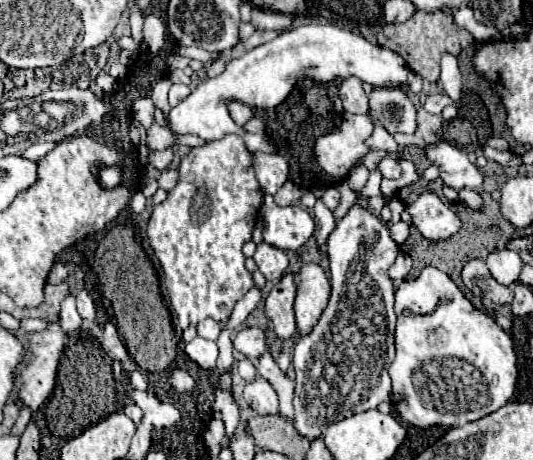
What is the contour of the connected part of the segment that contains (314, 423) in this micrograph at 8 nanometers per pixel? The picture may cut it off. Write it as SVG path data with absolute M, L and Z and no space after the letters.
M357 203L349 209L349 213L337 221L337 227L333 229L333 233L329 235L327 239L327 255L329 255L329 271L331 271L331 299L329 299L329 305L325 307L321 319L317 321L317 325L313 327L313 331L309 335L303 335L299 337L297 345L295 345L295 351L293 351L293 365L295 365L295 371L297 371L297 379L295 379L295 399L293 399L293 407L295 407L295 429L307 437L307 439L317 439L325 433L325 429L331 425L331 423L337 423L345 417L351 417L355 413L361 413L361 411L367 411L367 409L375 409L381 401L389 401L389 395L391 395L391 379L389 379L389 365L395 357L395 347L393 347L393 331L395 331L395 311L393 311L393 281L389 279L387 271L389 267L395 263L395 257L399 253L399 247L397 243L389 237L389 229L385 227L385 223L381 221L381 217L377 217L373 211L369 211L365 205Z

